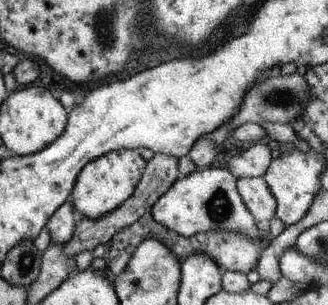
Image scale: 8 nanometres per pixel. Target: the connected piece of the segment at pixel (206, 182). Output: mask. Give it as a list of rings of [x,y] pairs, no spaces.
[[[224,168],[198,169],[193,174],[180,177],[175,184],[154,204],[152,217],[170,231],[183,238],[209,231],[240,233],[248,239],[257,239],[267,247],[274,238],[270,232],[258,228],[256,220],[241,200],[237,179]]]

